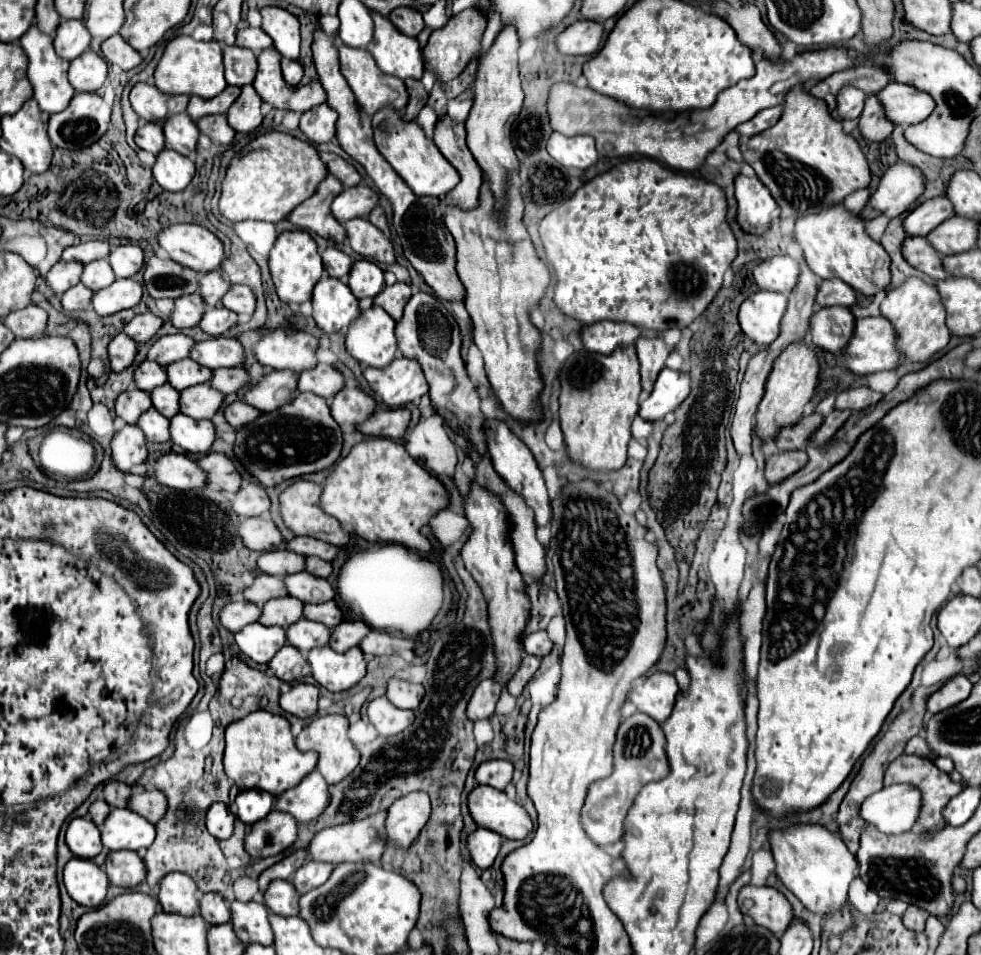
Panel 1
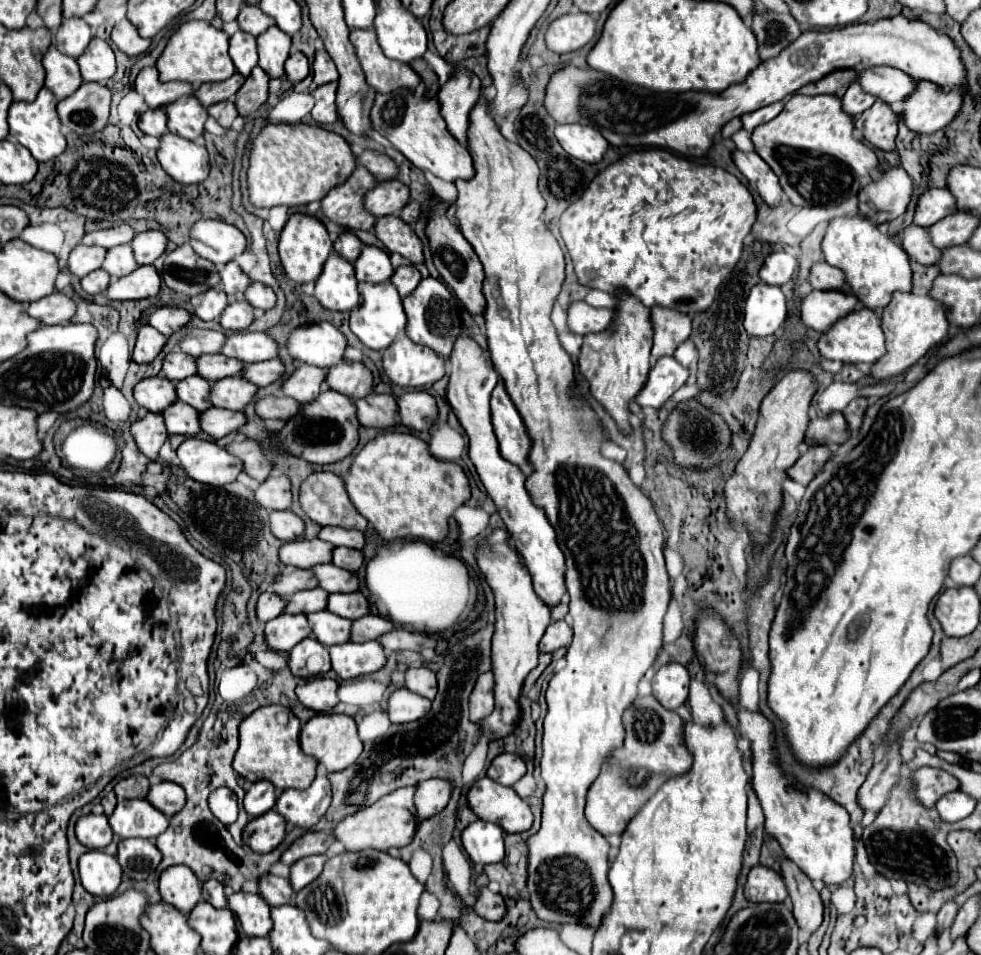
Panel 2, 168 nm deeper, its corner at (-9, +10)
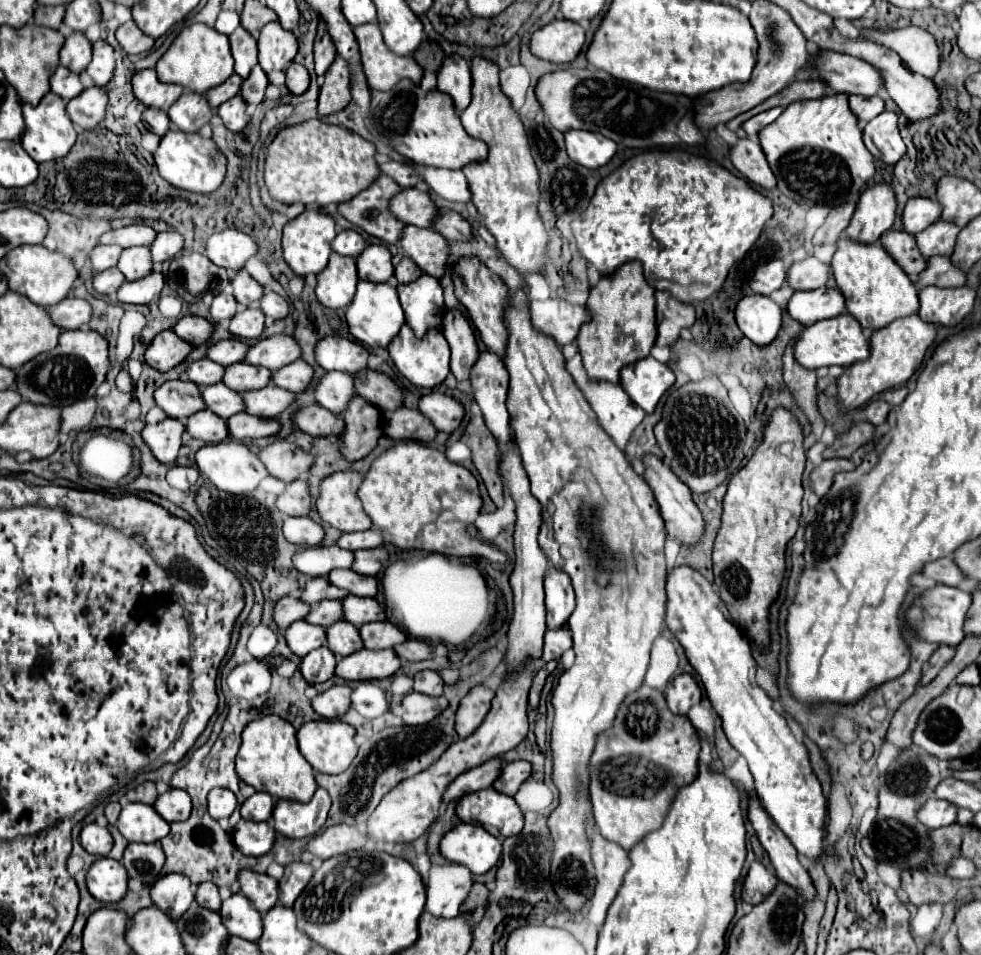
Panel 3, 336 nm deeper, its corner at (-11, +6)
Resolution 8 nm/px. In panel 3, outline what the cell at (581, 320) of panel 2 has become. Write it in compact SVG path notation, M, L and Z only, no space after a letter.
M564 299L530 301L530 317L536 331L550 335L558 345L572 343L580 327L590 321L584 305L572 305Z

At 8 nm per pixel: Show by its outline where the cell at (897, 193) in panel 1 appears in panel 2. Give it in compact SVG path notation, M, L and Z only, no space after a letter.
M892 167L880 181L872 181L860 189L860 215L884 223L900 217L914 193L914 181L902 167Z

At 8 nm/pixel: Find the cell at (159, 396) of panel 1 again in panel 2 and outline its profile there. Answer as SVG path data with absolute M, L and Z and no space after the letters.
M192 375L192 377L186 377L176 383L176 397L178 397L178 401L188 403L196 411L204 411L204 409L212 407L208 401L208 389L210 389L210 383L204 377Z

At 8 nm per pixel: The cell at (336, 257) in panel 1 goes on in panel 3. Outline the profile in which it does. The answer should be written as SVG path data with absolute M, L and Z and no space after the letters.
M340 231L336 235L336 239L332 241L332 249L340 255L348 255L348 257L358 257L366 247L366 241L360 233L356 231Z

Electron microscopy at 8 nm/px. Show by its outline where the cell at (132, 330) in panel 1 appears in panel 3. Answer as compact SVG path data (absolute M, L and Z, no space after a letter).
M186 315L174 325L174 333L192 345L200 345L200 343L210 341L210 337L214 333L214 325L204 317Z

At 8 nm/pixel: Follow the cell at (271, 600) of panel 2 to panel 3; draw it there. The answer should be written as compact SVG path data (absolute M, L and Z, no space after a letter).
M284 597L276 603L276 609L274 609L274 621L278 623L278 627L284 631L288 625L292 625L294 621L302 621L308 613L310 605L300 601L300 599L294 599L294 597Z

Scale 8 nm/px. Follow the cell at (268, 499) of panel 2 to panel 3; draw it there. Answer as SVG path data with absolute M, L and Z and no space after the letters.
M298 479L294 483L288 483L286 491L276 501L278 509L286 515L308 515L312 509L312 499L308 491L308 481Z

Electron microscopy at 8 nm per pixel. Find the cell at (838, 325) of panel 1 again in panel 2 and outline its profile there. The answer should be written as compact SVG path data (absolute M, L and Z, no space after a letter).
M812 291L802 299L802 321L808 329L826 333L838 319L858 307L854 295L842 291Z

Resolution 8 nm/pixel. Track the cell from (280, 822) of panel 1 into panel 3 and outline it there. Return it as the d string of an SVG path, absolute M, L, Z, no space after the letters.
M240 819L232 831L232 841L244 855L260 857L272 849L276 841L276 831L268 823Z

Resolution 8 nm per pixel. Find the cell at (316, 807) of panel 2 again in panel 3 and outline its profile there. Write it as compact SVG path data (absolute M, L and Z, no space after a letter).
M318 789L308 803L280 799L274 805L272 819L278 835L288 839L312 837L320 831L330 809L330 797L324 789Z

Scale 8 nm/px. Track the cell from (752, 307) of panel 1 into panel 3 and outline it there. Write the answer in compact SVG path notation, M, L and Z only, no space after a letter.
M746 295L736 305L736 323L752 343L768 345L778 335L782 311L766 295Z

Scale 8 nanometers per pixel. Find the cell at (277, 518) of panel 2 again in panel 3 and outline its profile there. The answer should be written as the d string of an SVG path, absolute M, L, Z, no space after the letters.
M286 517L284 537L302 547L316 547L324 539L324 529L310 517Z

